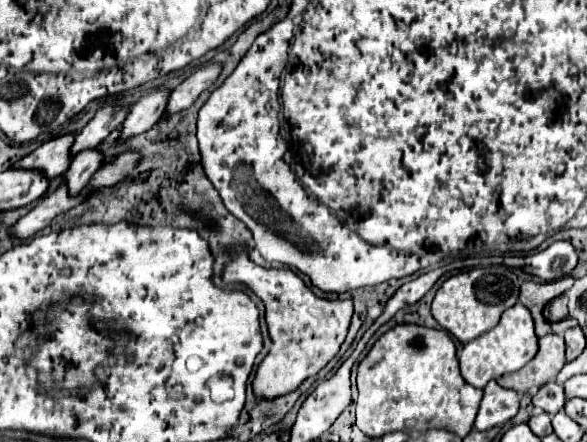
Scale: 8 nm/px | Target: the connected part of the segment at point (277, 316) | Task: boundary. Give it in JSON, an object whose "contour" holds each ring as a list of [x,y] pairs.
{"contour":[[[228,246],[226,254],[230,260],[224,266],[222,280],[246,284],[266,306],[266,324],[272,346],[268,356],[258,364],[252,386],[256,398],[276,400],[294,392],[306,378],[318,374],[338,354],[354,312],[352,300],[318,298],[290,268],[266,270],[254,264],[244,248]]]}

